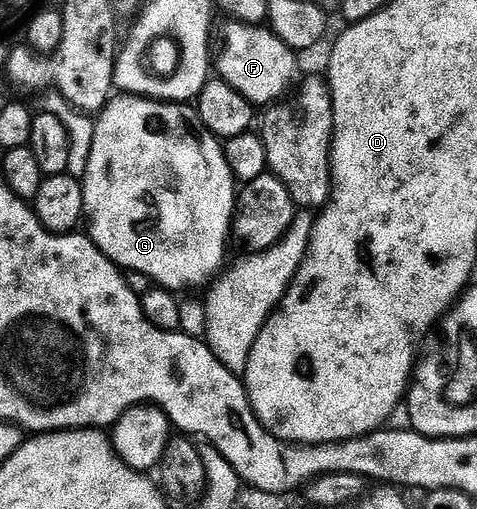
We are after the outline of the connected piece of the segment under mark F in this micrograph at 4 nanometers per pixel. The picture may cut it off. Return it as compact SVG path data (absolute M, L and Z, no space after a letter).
M228 20L220 30L220 59L215 59L214 70L253 107L264 108L284 96L284 89L296 74L296 58L294 51L267 25Z

